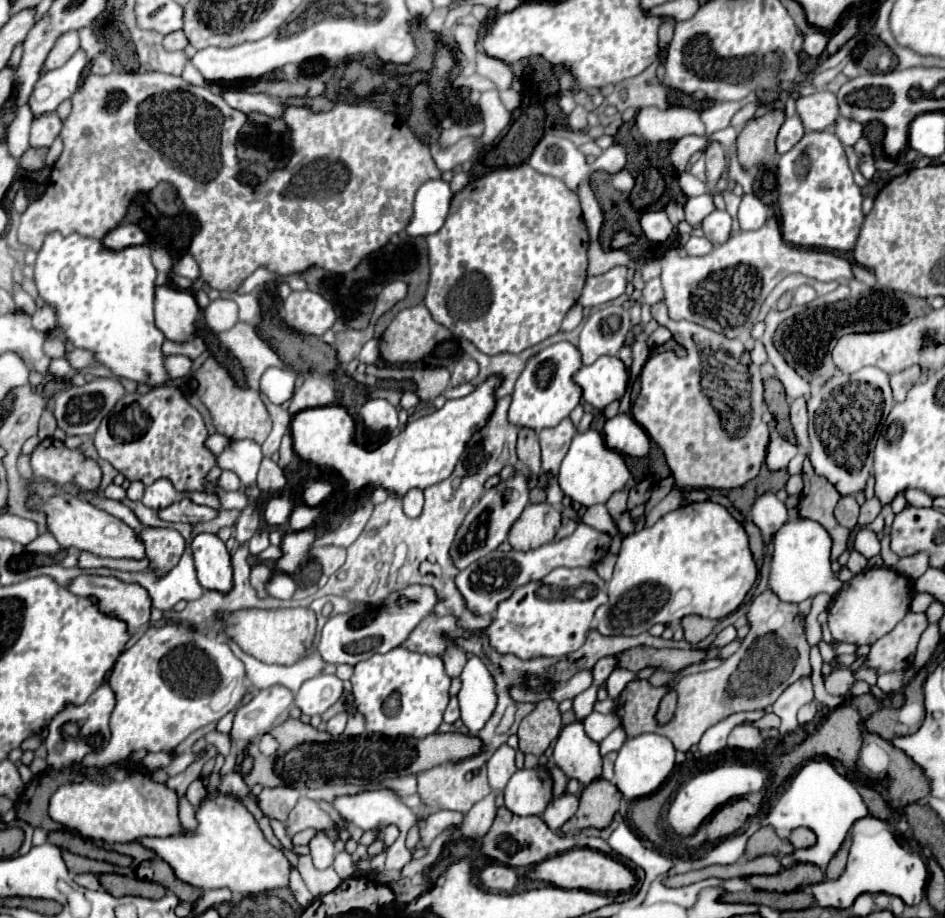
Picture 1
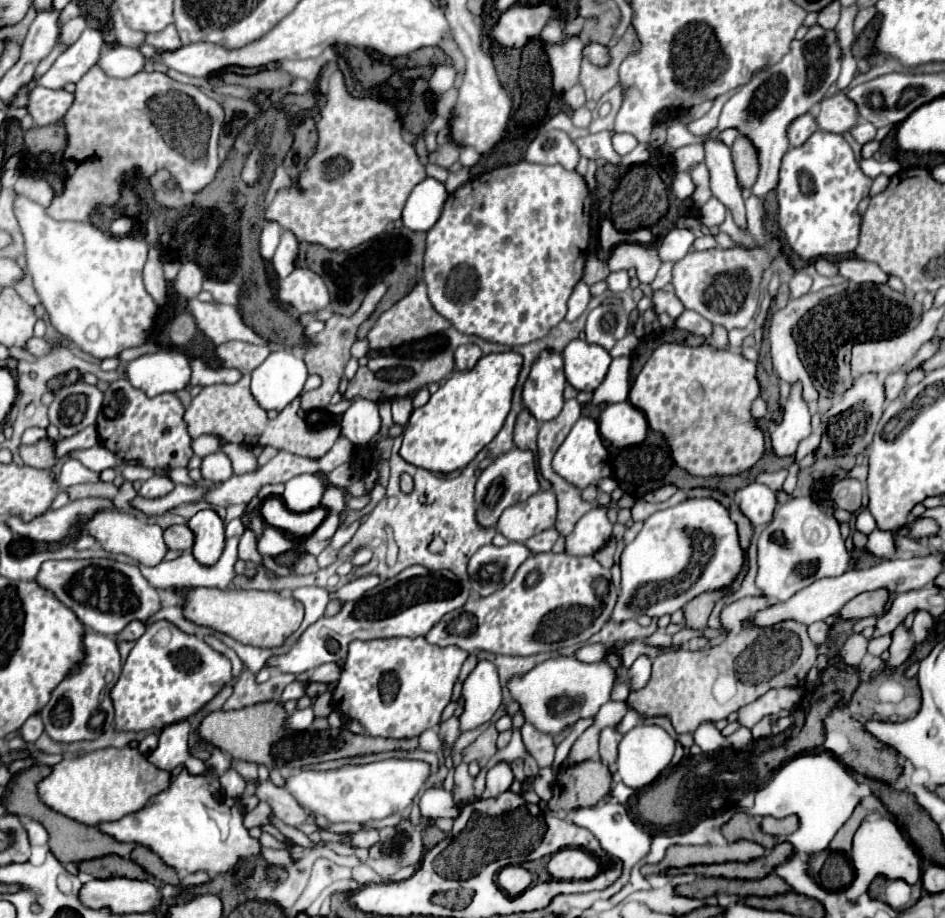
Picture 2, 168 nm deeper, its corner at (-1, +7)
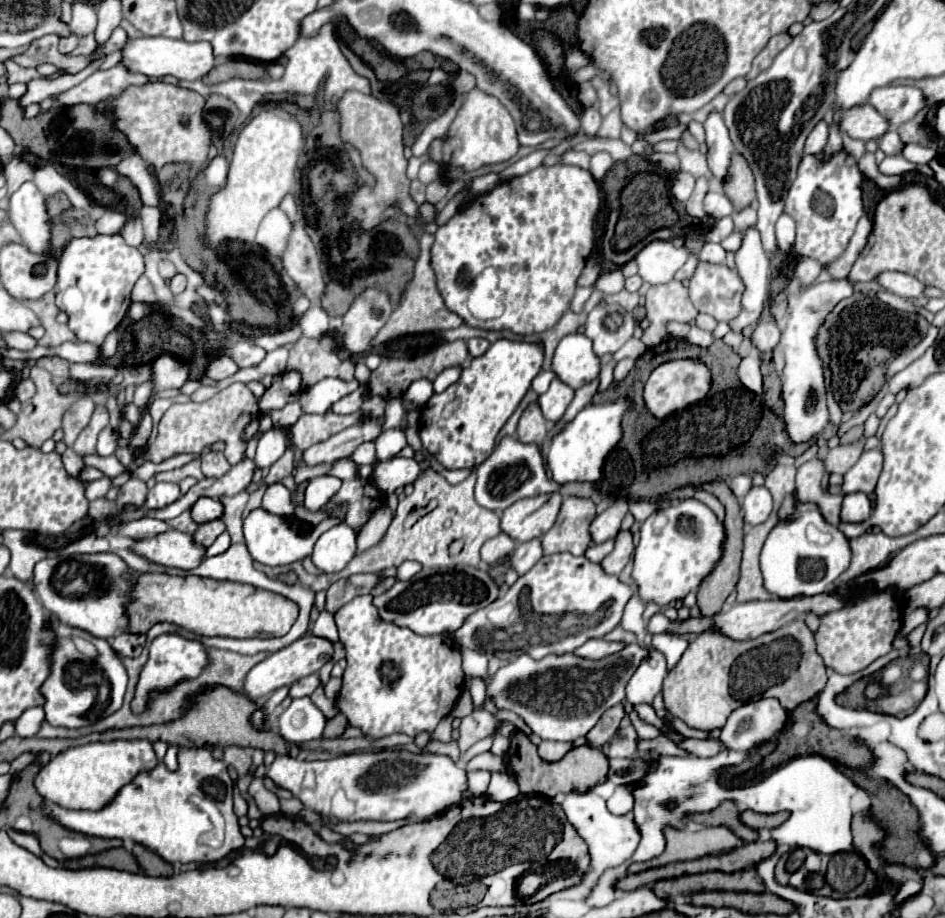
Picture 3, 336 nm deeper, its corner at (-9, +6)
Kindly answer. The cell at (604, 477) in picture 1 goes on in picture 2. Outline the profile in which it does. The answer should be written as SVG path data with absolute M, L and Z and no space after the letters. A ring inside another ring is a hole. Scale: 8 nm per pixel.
M581 416L575 422L575 426L571 428L571 432L567 434L567 438L563 440L563 444L559 446L559 450L553 456L553 470L561 478L565 478L573 486L577 486L579 490L583 490L589 484L597 484L601 478L611 476L611 468L607 466L607 448L603 446L599 426L593 418Z

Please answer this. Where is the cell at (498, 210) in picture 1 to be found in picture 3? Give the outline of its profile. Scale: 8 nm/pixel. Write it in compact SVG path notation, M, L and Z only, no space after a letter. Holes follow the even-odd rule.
M541 165L541 167L529 171L529 173L521 175L521 177L513 177L513 179L501 181L495 189L491 189L491 191L487 191L483 195L473 197L471 203L467 203L465 207L459 207L459 211L445 225L441 225L437 229L435 241L431 245L431 267L435 271L437 289L439 289L441 297L443 297L443 301L445 301L447 309L453 311L453 313L457 313L465 321L465 325L477 327L477 329L489 329L489 331L493 331L493 329L495 331L509 329L515 335L533 335L533 333L543 333L547 329L553 329L559 323L559 319L565 315L565 311L569 309L569 303L571 303L571 299L575 295L575 289L577 289L577 279L579 279L579 275L581 275L581 271L585 267L585 261L587 261L587 257L589 257L589 253L593 249L593 239L595 239L593 221L595 221L595 215L599 211L599 203L601 203L601 195L599 195L599 187L597 187L593 175L589 171L585 171L585 169L581 169L581 167L575 167L575 165L553 165L553 167ZM487 267L493 267L497 271L497 275L499 275L499 289L505 293L505 297L503 297L503 313L501 313L501 317L499 319L481 321L481 319L475 319L471 315L469 305L467 305L467 297L469 297L469 285L471 285L471 281L477 275L481 275L483 269L487 269Z

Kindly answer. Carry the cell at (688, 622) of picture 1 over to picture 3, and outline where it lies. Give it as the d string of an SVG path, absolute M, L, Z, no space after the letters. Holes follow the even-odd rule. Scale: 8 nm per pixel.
M715 481L715 483L707 483L703 485L705 491L711 491L723 505L725 505L725 531L727 531L727 541L725 541L725 553L719 561L719 565L715 567L715 571L701 583L699 593L697 593L697 607L701 613L705 613L705 617L713 617L713 613L719 613L723 609L725 599L729 597L729 593L737 587L739 581L739 565L741 565L741 553L743 553L743 517L741 517L741 507L737 503L737 497L733 495L733 491L729 489L729 485L725 481Z

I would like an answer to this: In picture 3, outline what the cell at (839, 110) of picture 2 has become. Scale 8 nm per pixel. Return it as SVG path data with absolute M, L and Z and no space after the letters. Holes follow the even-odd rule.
M869 103L855 105L853 109L847 109L841 117L841 131L853 139L861 141L879 139L887 129L889 129L887 119L883 119Z

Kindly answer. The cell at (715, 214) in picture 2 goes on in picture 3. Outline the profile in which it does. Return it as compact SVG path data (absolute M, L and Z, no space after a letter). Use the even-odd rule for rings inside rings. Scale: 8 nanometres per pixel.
M713 189L705 197L705 211L707 211L707 215L721 219L721 217L727 217L733 213L733 203L729 201L729 197L725 197L725 193Z

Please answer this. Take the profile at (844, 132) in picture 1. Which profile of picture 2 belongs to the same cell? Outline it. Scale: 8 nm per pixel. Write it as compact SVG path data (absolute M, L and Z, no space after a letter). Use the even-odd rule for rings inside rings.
M861 122L861 124L857 124L857 128L853 128L851 134L859 144L867 144L867 142L871 142L875 138L877 128L873 124L869 124L869 122Z

